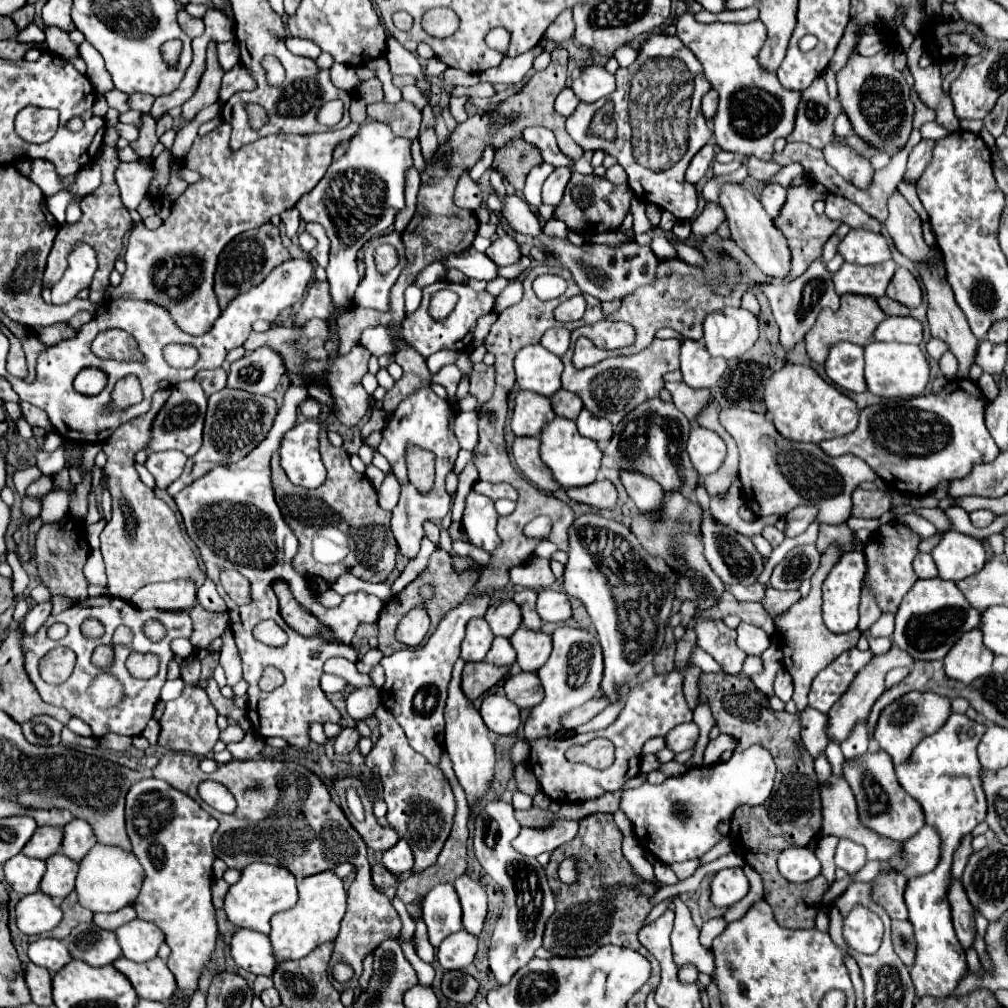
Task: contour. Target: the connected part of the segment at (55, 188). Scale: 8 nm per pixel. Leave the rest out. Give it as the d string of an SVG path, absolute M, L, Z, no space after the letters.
M34 159L32 161L32 181L42 189L44 197L52 197L60 191L66 191L78 177L78 173L70 175L70 177L60 177L54 169L54 163L44 161L44 159Z

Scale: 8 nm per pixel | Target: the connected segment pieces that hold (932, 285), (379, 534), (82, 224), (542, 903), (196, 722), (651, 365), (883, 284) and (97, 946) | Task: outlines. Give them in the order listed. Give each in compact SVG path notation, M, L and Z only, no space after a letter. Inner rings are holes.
M930 265L920 267L920 275L922 281L926 285L926 293L928 293L928 323L930 323L930 331L932 337L938 337L942 341L946 341L948 349L956 355L958 359L958 377L960 379L970 379L970 367L974 365L974 353L978 353L978 339L974 337L974 333L970 333L970 325L962 313L962 309L958 309L956 301L954 301L954 293L944 277L944 269L930 269Z
M322 405L320 411L320 455L324 461L324 467L328 471L328 477L324 481L324 485L320 485L318 489L304 489L298 485L290 485L286 473L282 471L280 463L276 457L272 457L272 485L274 485L274 497L278 501L278 507L282 511L282 517L288 521L290 529L294 531L294 535L298 537L298 553L294 557L294 571L302 573L302 577L312 577L312 575L320 575L322 579L326 579L328 583L334 583L342 573L352 573L364 581L372 581L372 583L380 583L386 581L388 573L394 569L396 563L396 553L398 553L398 543L394 541L394 535L390 533L390 511L384 511L378 505L378 497L374 487L370 485L370 481L356 473L350 465L350 455L346 453L346 449L338 449L332 447L328 441L328 417L330 411L326 409L326 405ZM322 525L334 525L338 527L344 535L350 537L350 555L346 555L344 561L334 563L334 565L324 565L318 563L312 557L312 545L310 545L310 537L314 529L320 529Z
M102 145L102 149L98 151L98 157L96 157L96 163L102 169L102 185L94 193L90 193L90 195L86 195L82 199L82 203L80 203L80 207L82 207L80 221L74 223L74 225L62 225L60 227L60 231L56 235L56 241L54 241L54 247L52 247L50 255L48 255L44 283L54 285L62 277L64 265L66 265L66 255L70 255L70 249L74 249L76 243L92 245L94 251L96 251L96 257L98 257L98 269L94 273L94 279L92 279L92 285L90 285L90 297L88 299L92 303L102 303L104 297L106 297L106 289L110 285L110 281L108 281L110 271L114 269L114 261L116 261L116 257L120 255L120 249L122 249L122 237L130 231L130 215L128 215L126 207L120 201L118 185L114 181L114 173L116 173L118 165L122 163L118 159L118 149Z
M490 799L482 807L482 811L474 817L474 853L482 869L500 885L504 893L504 907L500 919L496 921L496 929L492 935L492 945L488 953L490 971L494 973L498 985L508 985L512 975L534 959L536 949L542 947L542 933L546 921L556 911L554 893L548 885L544 867L532 859L516 853L510 847L510 841L520 833L520 825L514 819L514 809L510 803L502 799Z
M184 683L184 689L178 699L166 703L166 711L160 719L162 731L160 731L160 747L170 751L188 751L198 757L204 757L204 753L210 753L214 743L220 739L220 729L216 725L216 709L208 701L206 691L200 685Z
M582 329L572 331L570 349L562 357L562 361L564 361L562 387L576 393L590 413L594 413L596 417L608 419L612 425L618 425L618 421L622 421L622 417L626 417L626 413L630 413L630 409L636 409L642 401L656 397L660 393L660 389L664 387L664 373L676 371L680 367L680 359L678 359L680 341L678 339L654 339L650 343L650 347L642 349L636 355L612 357L612 359L604 359L592 367L576 369L572 363L572 355L574 355L574 343L580 335L582 335Z
M884 261L870 267L858 267L852 263L844 263L838 273L834 273L836 293L858 293L868 297L882 297L892 275L896 271L896 263Z
M80 923L68 935L68 951L72 959L86 961L92 967L110 965L122 955L122 949L112 931L100 929L94 923Z

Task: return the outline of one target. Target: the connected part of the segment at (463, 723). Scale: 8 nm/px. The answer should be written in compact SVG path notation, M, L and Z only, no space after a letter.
M458 659L454 663L454 671L452 671L452 681L448 685L448 701L446 701L446 751L454 763L454 771L456 777L460 781L460 785L464 787L470 805L474 805L476 799L480 799L486 789L490 787L490 781L494 777L494 743L490 739L490 731L484 725L478 709L472 705L472 701L464 695L462 687L460 687L460 675L464 669L464 661Z

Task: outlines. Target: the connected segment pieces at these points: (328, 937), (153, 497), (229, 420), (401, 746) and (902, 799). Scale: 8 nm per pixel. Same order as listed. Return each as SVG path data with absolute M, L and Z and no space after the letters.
M332 871L304 877L298 883L298 905L294 905L294 909L276 913L270 921L272 923L270 943L274 959L278 963L288 959L302 959L320 943L334 941L344 913L346 913L346 891L340 877L336 877Z
M170 389L156 391L152 395L152 407L148 413L120 425L112 433L112 437L102 443L102 449L108 457L104 471L108 475L108 489L112 493L112 519L100 533L100 551L104 555L108 591L112 597L130 599L138 589L156 581L190 577L198 585L202 585L206 579L192 547L182 537L174 511L150 487L146 487L140 481L134 469L134 453L138 449L148 447L150 421L156 417L156 413L160 411L160 407L166 403L168 397Z
M222 389L208 397L208 411L206 411L206 425L204 425L204 443L200 451L186 461L182 475L168 487L170 495L176 495L180 489L190 485L194 479L208 473L218 463L236 463L244 455L248 455L270 431L272 421L278 413L278 405L272 397L250 395L238 389Z
M378 707L376 717L380 721L380 739L368 753L368 759L376 765L382 781L382 799L388 805L386 819L414 851L412 873L422 873L424 869L436 865L438 855L450 835L454 819L454 795L444 773L438 767L432 767L408 745L404 731L392 713L386 707Z
M870 751L854 761L844 763L844 777L856 795L862 823L872 831L902 843L902 841L908 841L914 833L918 833L918 829L926 825L922 807L918 805L918 801L914 801L914 797L904 793L904 789L898 785L894 763L888 753Z

